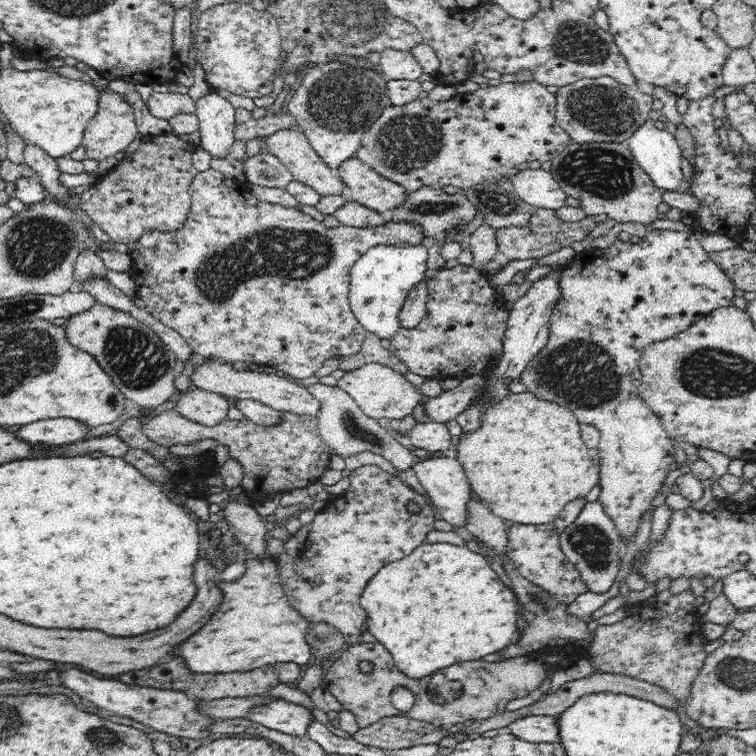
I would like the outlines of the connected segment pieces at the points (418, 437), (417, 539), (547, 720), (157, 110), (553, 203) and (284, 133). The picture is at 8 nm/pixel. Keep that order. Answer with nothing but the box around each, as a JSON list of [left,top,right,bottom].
[[409,422,455,454],[276,465,434,645],[507,715,560,743],[147,92,195,121],[510,168,567,210],[264,129,346,197]]

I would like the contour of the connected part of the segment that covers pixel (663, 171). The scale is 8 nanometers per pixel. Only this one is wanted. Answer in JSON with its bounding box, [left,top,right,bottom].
[626,120,685,192]

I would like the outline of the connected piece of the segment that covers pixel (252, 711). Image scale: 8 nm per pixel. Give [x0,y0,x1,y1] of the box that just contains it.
[244,699,313,737]

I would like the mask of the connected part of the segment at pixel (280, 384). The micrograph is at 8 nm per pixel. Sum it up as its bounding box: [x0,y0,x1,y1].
[193,360,320,416]

